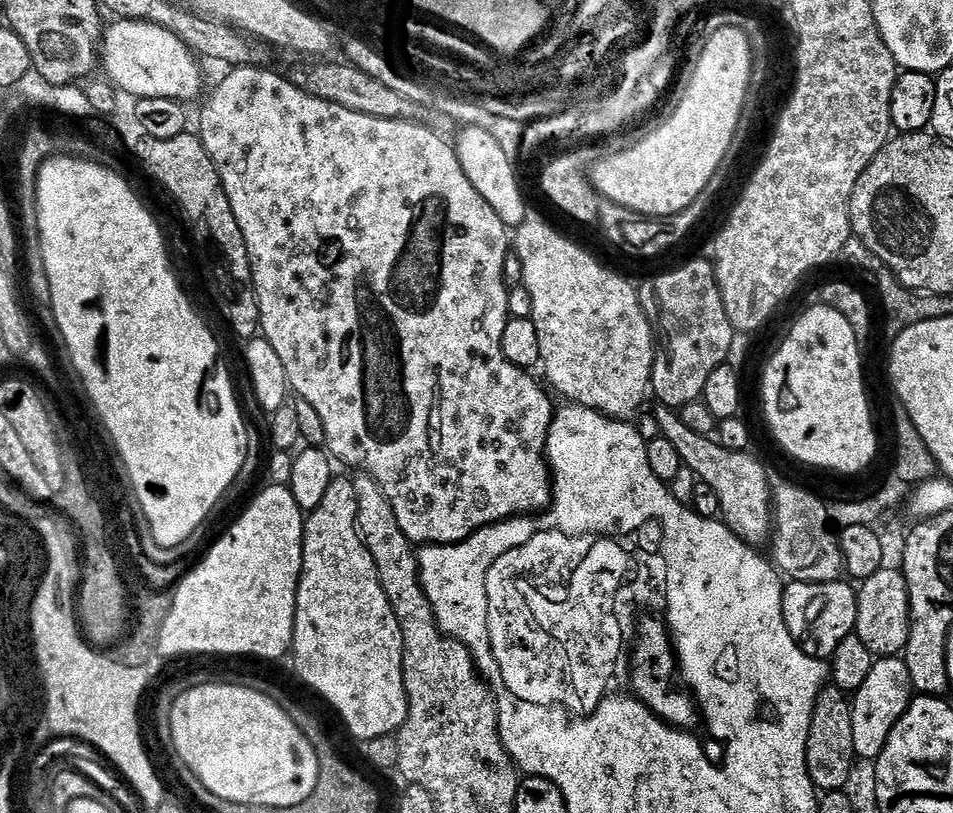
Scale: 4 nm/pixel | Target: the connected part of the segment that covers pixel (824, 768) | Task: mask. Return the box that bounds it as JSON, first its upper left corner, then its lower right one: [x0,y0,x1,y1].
[806,686,858,794]

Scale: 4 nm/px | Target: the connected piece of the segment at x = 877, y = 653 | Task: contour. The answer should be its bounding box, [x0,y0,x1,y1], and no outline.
[856,566,912,657]

